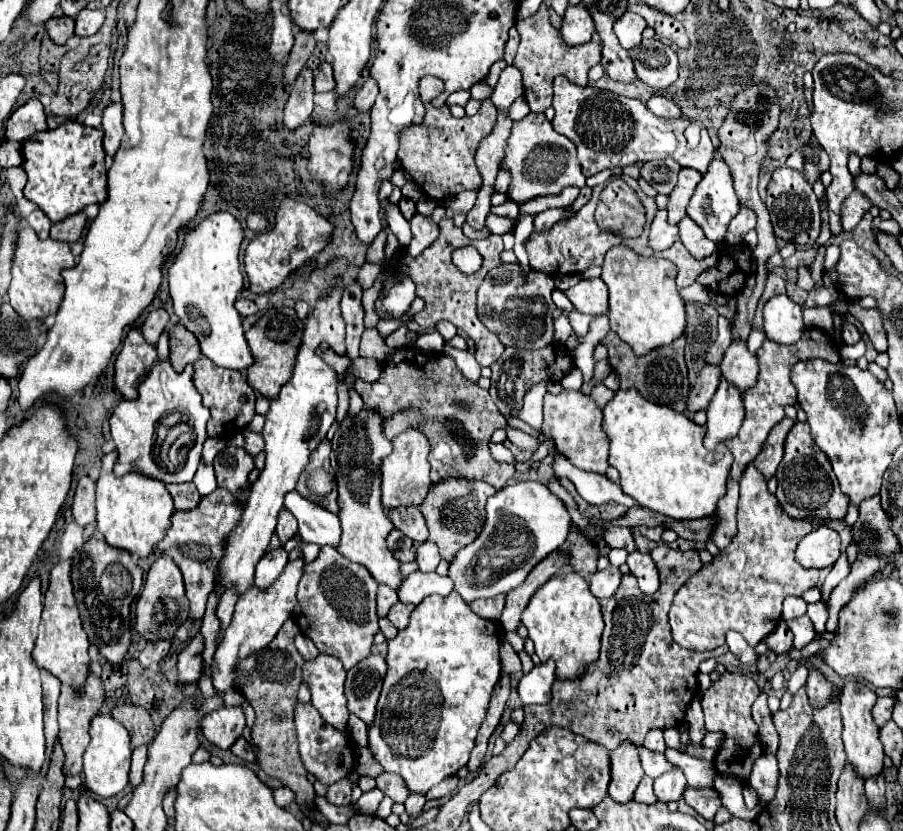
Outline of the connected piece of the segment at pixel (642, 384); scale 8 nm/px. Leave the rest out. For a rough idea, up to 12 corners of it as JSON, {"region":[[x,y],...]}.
{"region":[[617,334],[601,340],[621,390],[685,410],[685,336],[641,356]]}

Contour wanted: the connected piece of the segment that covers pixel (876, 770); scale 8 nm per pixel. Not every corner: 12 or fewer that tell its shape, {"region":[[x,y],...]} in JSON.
{"region":[[843,686],[847,762],[859,778],[883,772],[883,744],[873,722],[875,692]]}

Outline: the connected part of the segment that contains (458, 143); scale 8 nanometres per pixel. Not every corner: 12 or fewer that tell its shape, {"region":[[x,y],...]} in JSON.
{"region":[[429,104],[401,132],[397,158],[423,194],[443,202],[483,180],[479,142],[497,108],[453,118]]}

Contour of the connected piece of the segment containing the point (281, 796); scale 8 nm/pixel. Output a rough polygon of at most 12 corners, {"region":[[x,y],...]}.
{"region":[[285,786],[275,788],[273,796],[281,808],[295,800],[293,792]]}

